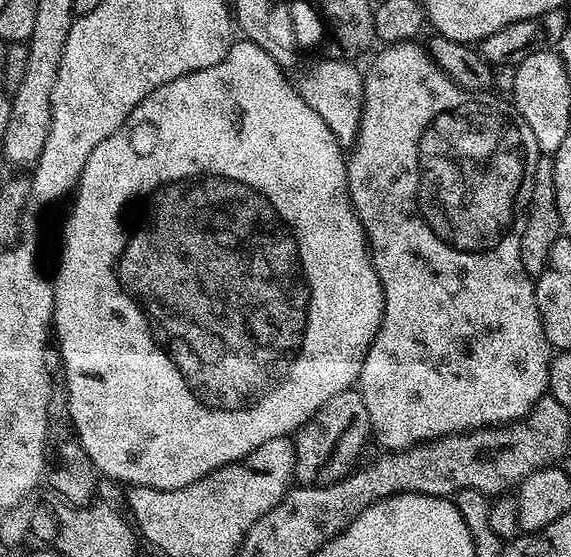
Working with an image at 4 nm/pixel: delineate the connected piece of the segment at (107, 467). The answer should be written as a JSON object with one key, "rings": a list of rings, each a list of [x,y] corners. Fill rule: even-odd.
{"rings":[[[242,38],[236,39],[231,45],[229,54],[217,66],[209,66],[205,70],[197,70],[193,74],[185,74],[173,82],[165,82],[165,86],[157,86],[133,114],[129,114],[126,122],[105,142],[97,145],[97,150],[89,154],[89,162],[85,162],[85,170],[81,174],[77,187],[74,189],[73,197],[75,201],[71,204],[71,213],[67,216],[67,225],[63,228],[63,245],[59,248],[59,265],[53,268],[53,283],[55,286],[55,306],[53,309],[53,336],[59,339],[57,351],[61,357],[61,372],[65,377],[67,385],[67,397],[69,398],[69,410],[73,414],[75,423],[75,433],[79,436],[81,446],[85,454],[93,462],[96,473],[108,476],[111,480],[120,480],[123,486],[149,486],[162,492],[177,490],[181,486],[189,486],[189,482],[197,482],[202,476],[208,476],[213,470],[217,470],[226,464],[237,462],[261,442],[270,442],[273,438],[282,436],[291,436],[299,431],[300,426],[309,422],[329,398],[333,398],[342,392],[352,391],[358,385],[361,366],[365,362],[365,354],[381,326],[383,317],[383,291],[381,282],[375,273],[375,267],[371,265],[371,257],[367,246],[367,235],[363,233],[361,222],[357,218],[355,208],[351,204],[351,195],[347,193],[347,161],[345,159],[344,149],[333,138],[333,130],[321,122],[321,114],[317,110],[309,107],[309,102],[301,98],[298,87],[294,83],[287,81],[288,73],[261,50],[251,40]]]}

